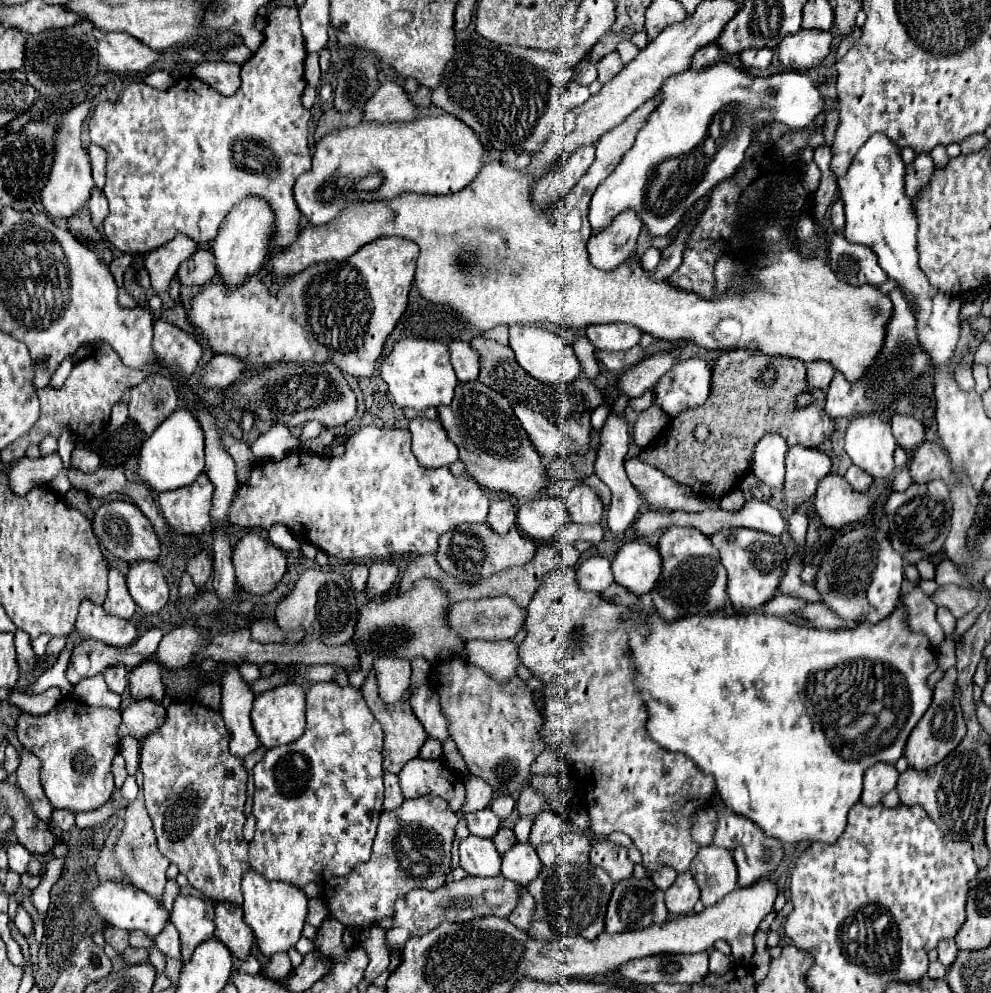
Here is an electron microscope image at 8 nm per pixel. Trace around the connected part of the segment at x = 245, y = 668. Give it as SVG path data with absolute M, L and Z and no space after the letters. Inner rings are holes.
M252 662L240 664L240 672L242 672L244 680L248 680L248 682L254 682L254 680L260 678L260 669L256 664L252 664Z

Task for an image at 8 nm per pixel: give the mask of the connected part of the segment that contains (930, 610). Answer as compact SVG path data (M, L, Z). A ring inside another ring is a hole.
M914 588L904 596L904 604L906 604L906 616L908 616L908 626L914 632L924 632L928 636L928 640L932 642L932 646L938 646L944 640L944 632L942 626L936 620L936 610L938 606L930 602L932 598L920 590Z

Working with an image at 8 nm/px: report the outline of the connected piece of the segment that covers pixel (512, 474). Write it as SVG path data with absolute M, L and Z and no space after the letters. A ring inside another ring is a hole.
M478 380L458 384L452 404L438 408L438 418L448 432L448 438L458 446L466 472L472 474L480 486L512 494L520 504L542 496L548 484L544 458L532 446L530 436L520 426L510 402L502 394Z

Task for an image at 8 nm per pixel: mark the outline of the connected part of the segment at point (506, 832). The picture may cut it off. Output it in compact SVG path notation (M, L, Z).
M502 826L502 828L496 832L496 836L494 836L494 844L496 844L496 850L498 850L500 854L504 854L506 850L510 850L510 848L516 844L516 836L514 836L512 828Z

